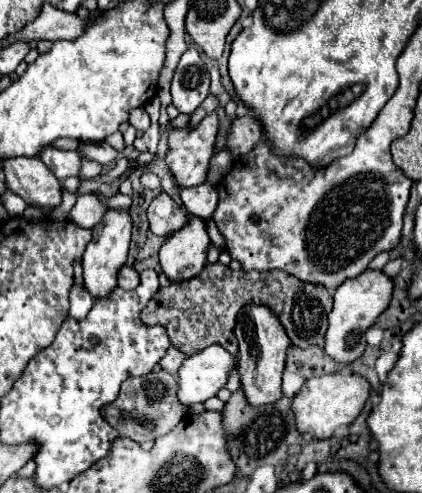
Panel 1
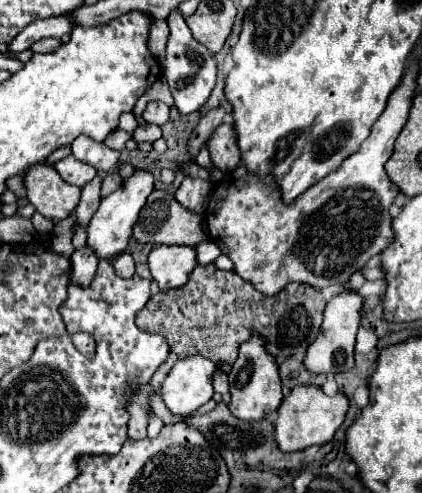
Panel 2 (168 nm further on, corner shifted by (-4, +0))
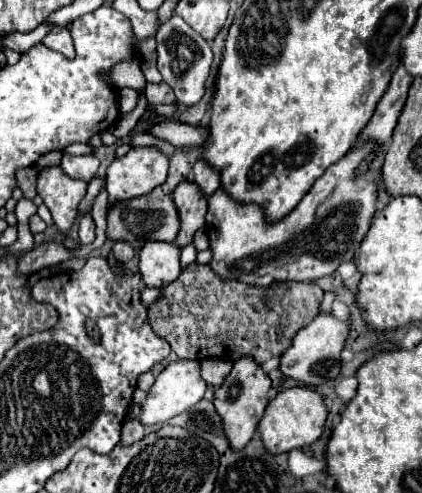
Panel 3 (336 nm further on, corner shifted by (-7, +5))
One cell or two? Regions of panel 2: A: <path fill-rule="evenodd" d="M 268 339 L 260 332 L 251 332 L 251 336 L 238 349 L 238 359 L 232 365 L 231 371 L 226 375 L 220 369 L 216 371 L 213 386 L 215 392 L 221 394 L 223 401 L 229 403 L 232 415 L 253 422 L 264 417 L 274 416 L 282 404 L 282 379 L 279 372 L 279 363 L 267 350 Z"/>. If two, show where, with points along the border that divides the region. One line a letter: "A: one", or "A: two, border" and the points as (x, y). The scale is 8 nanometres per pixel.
A: two, border (227, 375), (230, 394), (229, 402)

